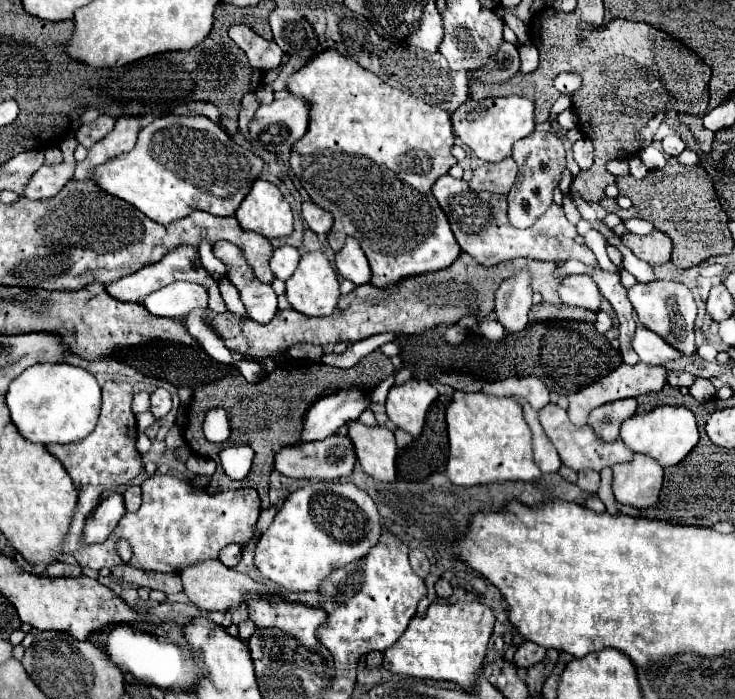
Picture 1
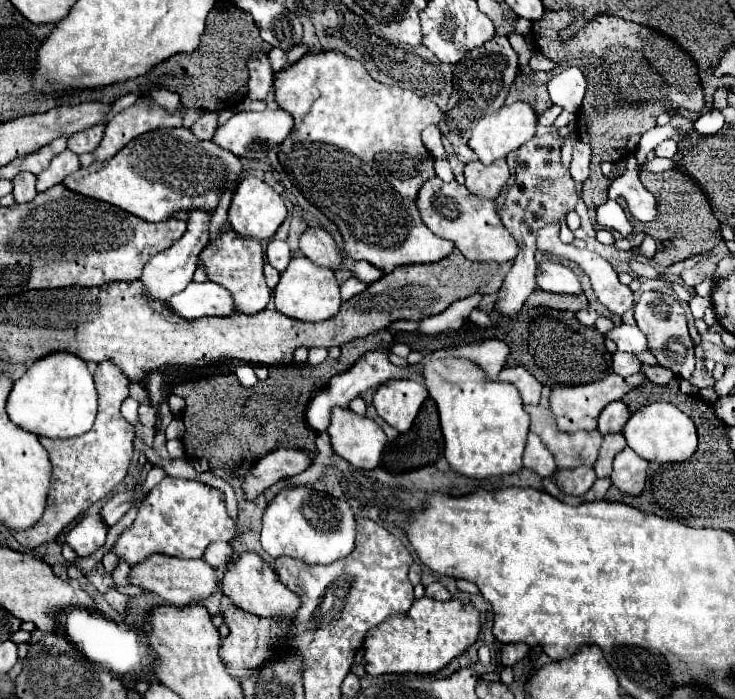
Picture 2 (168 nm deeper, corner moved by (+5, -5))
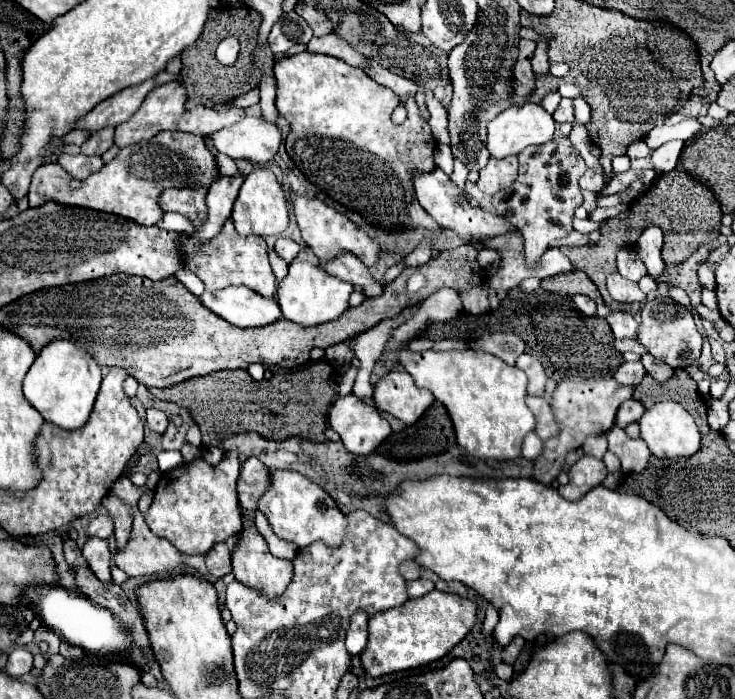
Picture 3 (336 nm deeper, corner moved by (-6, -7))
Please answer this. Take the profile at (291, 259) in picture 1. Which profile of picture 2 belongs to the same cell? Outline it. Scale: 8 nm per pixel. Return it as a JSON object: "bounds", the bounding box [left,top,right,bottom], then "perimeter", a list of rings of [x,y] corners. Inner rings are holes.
{"bounds":[266,240,290,272],"perimeter":[[[272,240],[266,248],[266,258],[268,258],[268,264],[272,264],[278,272],[284,272],[288,262],[290,262],[290,246],[282,240]]]}

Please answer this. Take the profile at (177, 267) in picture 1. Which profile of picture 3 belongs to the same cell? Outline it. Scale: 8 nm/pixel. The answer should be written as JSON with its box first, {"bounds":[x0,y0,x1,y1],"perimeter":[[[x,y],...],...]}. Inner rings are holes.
{"bounds":[195,178,243,248],"perimeter":[[[219,178],[219,182],[215,182],[215,186],[209,188],[207,194],[207,218],[205,222],[199,226],[199,234],[195,236],[195,242],[199,248],[203,248],[211,238],[215,238],[223,224],[231,218],[231,210],[233,210],[233,202],[239,194],[239,188],[243,184],[243,178]]]}

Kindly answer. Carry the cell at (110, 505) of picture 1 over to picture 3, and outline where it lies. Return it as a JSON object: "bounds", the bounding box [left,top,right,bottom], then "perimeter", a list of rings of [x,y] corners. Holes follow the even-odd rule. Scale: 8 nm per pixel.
{"bounds":[83,536,111,582],"perimeter":[[[89,536],[83,546],[83,556],[85,556],[89,568],[93,570],[93,574],[101,582],[111,582],[111,572],[109,572],[111,552],[109,552],[109,542],[105,538]]]}

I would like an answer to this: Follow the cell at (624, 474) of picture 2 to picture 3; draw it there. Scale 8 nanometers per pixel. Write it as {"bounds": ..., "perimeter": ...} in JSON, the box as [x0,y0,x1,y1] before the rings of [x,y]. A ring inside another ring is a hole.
{"bounds":[609,426,651,474],"perimeter":[[[613,426],[609,430],[609,450],[617,454],[617,458],[621,460],[621,468],[625,474],[639,474],[647,468],[651,452],[647,448],[647,444],[641,438],[629,438],[625,434],[625,430]]]}

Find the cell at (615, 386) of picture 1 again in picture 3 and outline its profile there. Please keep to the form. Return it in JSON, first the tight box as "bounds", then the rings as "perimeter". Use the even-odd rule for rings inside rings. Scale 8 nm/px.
{"bounds":[535,378,635,484],"perimeter":[[[565,378],[563,382],[559,382],[553,392],[551,408],[561,426],[561,434],[545,440],[543,458],[539,458],[539,462],[535,462],[535,480],[543,482],[543,484],[551,484],[551,480],[555,480],[555,476],[563,468],[565,454],[569,450],[579,448],[589,434],[605,434],[615,422],[617,408],[621,406],[621,402],[625,402],[633,396],[633,390],[635,390],[635,386],[617,384],[615,378],[601,378],[601,380],[591,380],[591,382]]]}

